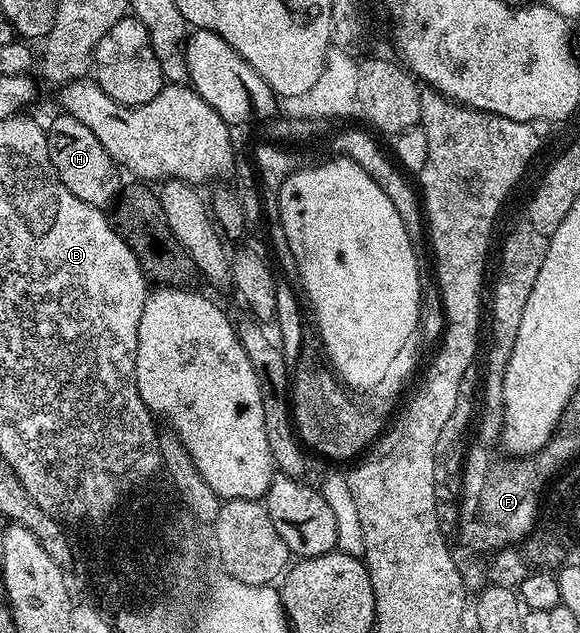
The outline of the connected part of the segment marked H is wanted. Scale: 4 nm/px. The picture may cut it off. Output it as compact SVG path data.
M58 114L58 117L48 124L46 137L48 154L60 182L64 182L64 186L68 186L68 190L72 190L76 198L88 202L93 208L105 209L120 191L120 168L108 154L108 150L100 146L100 138L96 138L96 134L92 134L92 130L84 126L84 122L76 122L76 118L65 114Z

